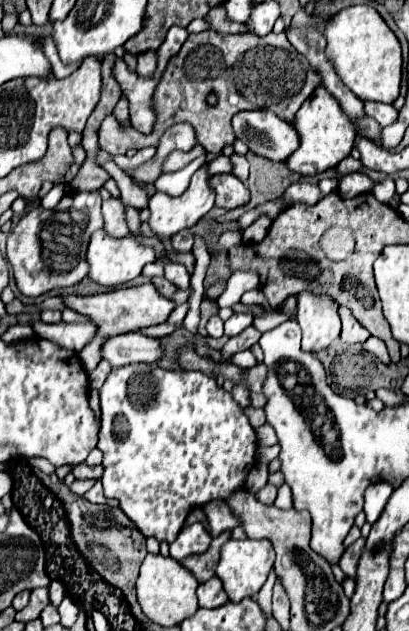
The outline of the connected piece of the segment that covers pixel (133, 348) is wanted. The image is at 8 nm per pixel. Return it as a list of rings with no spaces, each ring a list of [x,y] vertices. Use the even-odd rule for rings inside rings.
[[[143,333],[119,335],[103,345],[103,359],[107,359],[113,367],[123,367],[129,363],[155,363],[161,357],[163,357],[161,339],[147,337]]]

